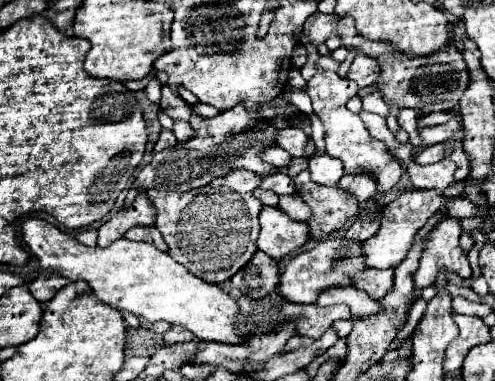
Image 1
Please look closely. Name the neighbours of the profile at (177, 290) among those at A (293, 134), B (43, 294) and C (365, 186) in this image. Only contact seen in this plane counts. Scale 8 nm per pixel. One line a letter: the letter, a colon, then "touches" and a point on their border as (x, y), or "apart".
A: apart
B: touches (57, 273)
C: apart

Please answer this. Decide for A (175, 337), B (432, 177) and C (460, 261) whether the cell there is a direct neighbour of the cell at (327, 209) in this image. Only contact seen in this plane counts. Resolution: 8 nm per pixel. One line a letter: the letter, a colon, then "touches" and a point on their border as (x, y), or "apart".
A: apart
B: apart
C: apart

